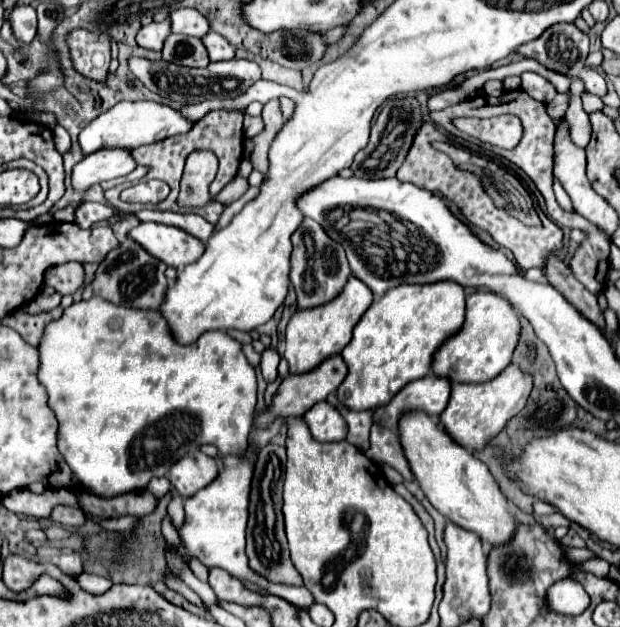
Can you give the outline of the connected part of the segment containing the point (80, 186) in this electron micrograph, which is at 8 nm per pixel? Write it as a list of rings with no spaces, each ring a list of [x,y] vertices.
[[[99,149],[73,167],[71,185],[75,191],[87,191],[93,183],[123,177],[135,169],[129,149]]]

